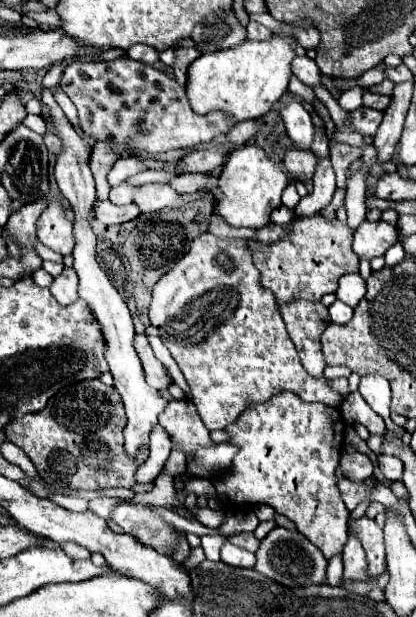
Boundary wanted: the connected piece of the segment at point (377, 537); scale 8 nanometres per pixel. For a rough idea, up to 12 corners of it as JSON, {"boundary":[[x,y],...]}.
{"boundary":[[362,516],[350,522],[364,544],[368,578],[386,572],[382,528]]}

